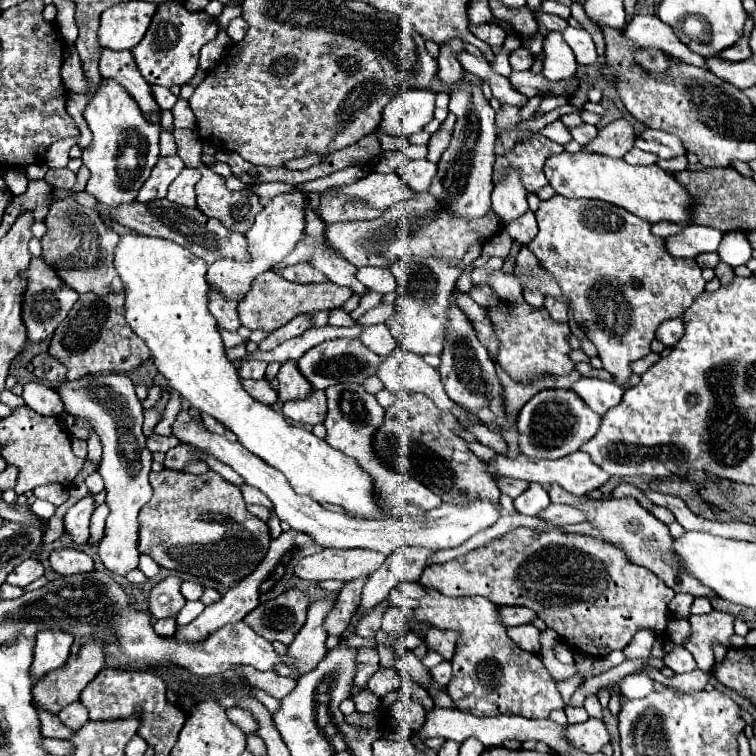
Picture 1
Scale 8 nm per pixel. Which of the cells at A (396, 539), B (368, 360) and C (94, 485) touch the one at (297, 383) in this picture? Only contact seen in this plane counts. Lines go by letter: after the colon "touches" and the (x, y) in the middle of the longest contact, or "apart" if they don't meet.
A: apart
B: touches (303, 374)
C: apart

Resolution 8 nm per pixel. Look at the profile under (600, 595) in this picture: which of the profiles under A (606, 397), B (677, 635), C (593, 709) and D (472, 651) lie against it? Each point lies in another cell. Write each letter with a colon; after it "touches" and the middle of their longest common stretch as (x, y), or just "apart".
A: apart
B: touches (666, 625)
C: apart
D: touches (460, 595)

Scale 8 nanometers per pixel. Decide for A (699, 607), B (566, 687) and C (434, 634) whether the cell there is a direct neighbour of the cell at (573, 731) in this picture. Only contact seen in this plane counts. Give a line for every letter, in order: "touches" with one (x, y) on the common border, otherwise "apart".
A: apart
B: apart
C: apart

